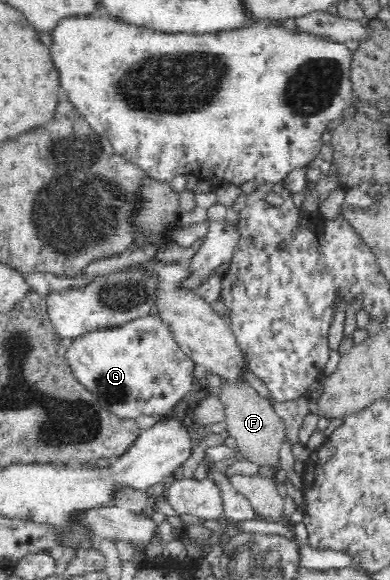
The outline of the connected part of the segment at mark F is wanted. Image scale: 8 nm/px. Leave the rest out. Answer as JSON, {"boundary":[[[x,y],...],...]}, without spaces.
{"boundary":[[[241,375],[238,380],[229,381],[220,377],[219,395],[226,412],[226,431],[237,442],[237,451],[243,457],[260,466],[277,466],[279,464],[279,452],[285,441],[285,424],[283,417],[273,409],[273,404],[267,398],[259,396],[259,392],[253,389]]]}

